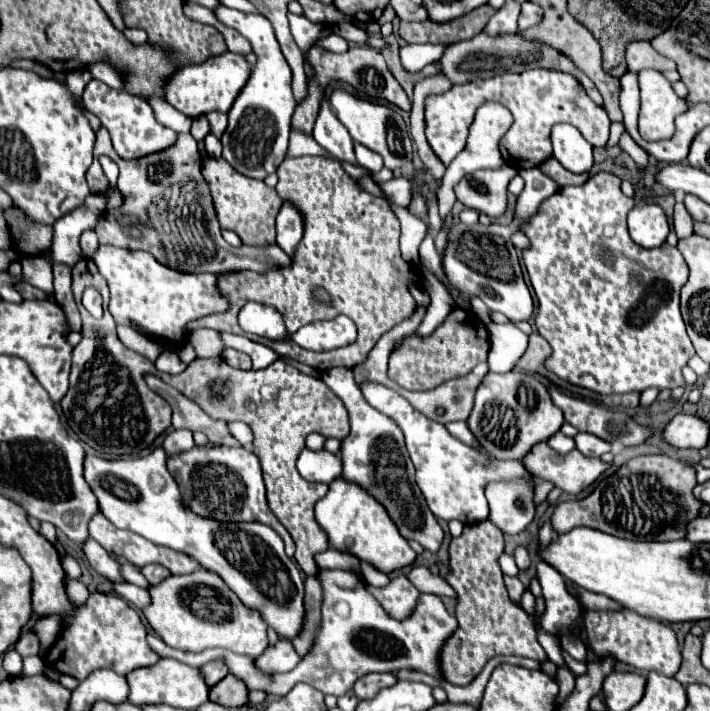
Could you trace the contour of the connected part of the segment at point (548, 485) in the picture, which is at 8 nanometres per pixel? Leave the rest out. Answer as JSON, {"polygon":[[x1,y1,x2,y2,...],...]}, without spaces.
{"polygon":[[542,481,535,486,534,503,535,505,541,504,546,500,547,494,553,489,554,485,549,481]]}

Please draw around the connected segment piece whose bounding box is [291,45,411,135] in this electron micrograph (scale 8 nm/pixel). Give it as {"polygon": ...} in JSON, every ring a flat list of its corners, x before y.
{"polygon":[[355,45,351,47,347,53,329,53,321,47,311,47,307,53,307,61,313,67,313,77,307,79,307,95,303,101,297,103,295,113,293,113,293,121,291,127,295,131,301,131,305,135,313,133,313,123,315,117,319,113,321,101,325,97,325,89,333,83,333,81,341,81,347,83,351,89,355,89,355,95,363,101,377,101,377,99,385,99,397,107,401,107,403,111,411,111,411,101,407,97,407,93,403,91,403,87,399,85,399,81,393,77,393,73,389,71,383,55,377,49,371,49,367,45]]}

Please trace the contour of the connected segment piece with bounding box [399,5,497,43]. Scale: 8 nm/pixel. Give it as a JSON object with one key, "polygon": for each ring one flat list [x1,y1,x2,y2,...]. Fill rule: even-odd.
{"polygon":[[481,5,479,9,447,23,433,23,429,19,423,23,401,21,399,35,407,43,457,43,481,33,489,17,495,15,495,11,497,9,491,9,491,5]]}

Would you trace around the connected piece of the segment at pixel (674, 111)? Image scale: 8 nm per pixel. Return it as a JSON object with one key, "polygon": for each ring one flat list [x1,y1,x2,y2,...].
{"polygon":[[653,69,639,73,641,111,639,133,645,141,671,139,675,133,675,117,687,109,683,99,677,97,671,83]]}

